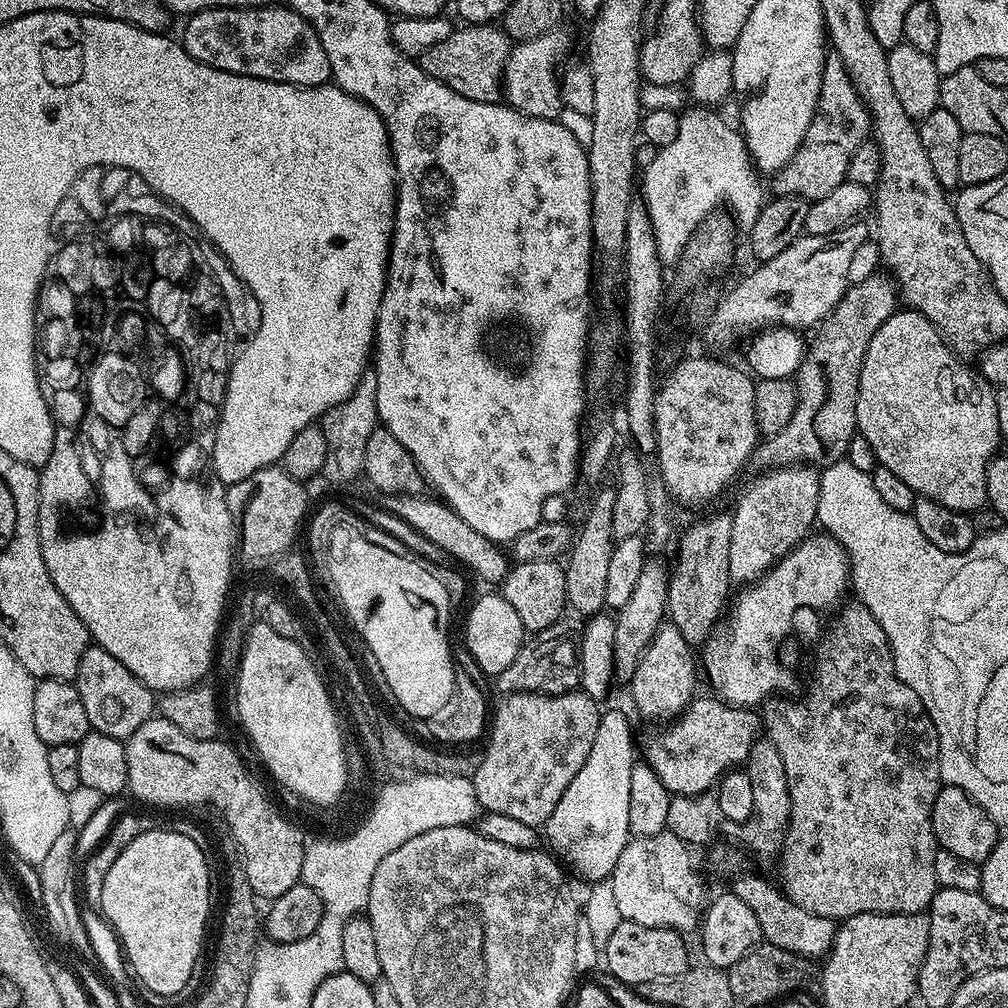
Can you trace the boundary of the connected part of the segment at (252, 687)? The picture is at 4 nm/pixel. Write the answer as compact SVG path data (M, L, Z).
M251 628L250 638L242 644L242 651L244 651L244 657L240 660L240 677L236 680L236 708L240 711L240 720L244 723L244 728L248 731L248 736L252 739L252 744L256 747L257 754L264 759L265 766L272 771L272 776L277 780L277 785L292 784L296 787L292 795L293 797L298 795L299 792L304 792L303 797L311 801L333 801L341 799L346 792L344 791L344 787L349 787L350 784L347 770L347 760L350 756L346 751L344 733L338 729L335 721L330 720L333 710L327 707L326 702L322 698L320 688L314 682L312 668L306 654L302 652L298 645L290 642L290 638L282 638L276 632L268 632L268 628Z

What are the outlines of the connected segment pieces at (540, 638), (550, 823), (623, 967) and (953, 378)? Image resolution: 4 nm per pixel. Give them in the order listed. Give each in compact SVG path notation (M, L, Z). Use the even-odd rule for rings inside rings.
M565 614L546 630L525 639L518 650L518 658L506 666L494 684L501 688L501 693L546 692L557 696L563 692L574 692L580 688L580 639L584 633L585 617L579 614Z
M601 711L590 755L582 762L582 770L574 774L574 782L570 782L562 798L558 798L554 814L550 814L542 826L543 839L544 836L548 839L547 847L573 877L581 876L590 882L607 880L614 866L618 866L618 858L630 839L630 776L637 760L631 722L620 712Z
M622 920L602 951L602 964L606 971L623 984L637 986L650 979L682 974L690 967L690 944L674 928L638 926L638 922Z
M911 310L893 312L890 318L886 318L886 322L882 322L882 326L878 326L874 338L870 338L870 346L866 350L866 358L862 362L858 402L856 403L856 427L859 435L864 436L866 442L870 442L877 461L883 468L898 474L898 478L902 478L902 482L906 482L906 486L910 486L910 490L914 490L917 496L925 496L934 502L942 502L942 506L950 506L950 510L971 514L974 510L985 507L988 498L986 494L986 470L992 457L997 455L999 448L996 447L1001 447L1002 444L1000 423L998 422L998 406L992 385L984 379L983 375L976 373L975 376L966 365L960 364L959 358L951 351L955 352L922 313Z

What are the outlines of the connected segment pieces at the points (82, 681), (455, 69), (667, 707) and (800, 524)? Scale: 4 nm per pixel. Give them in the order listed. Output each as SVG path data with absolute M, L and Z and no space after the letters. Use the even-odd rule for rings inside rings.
M88 647L82 654L82 662L78 662L78 674L74 683L82 698L82 706L86 706L86 718L90 718L91 731L127 741L134 730L142 726L142 722L153 719L152 689L147 688L134 674L130 674L130 670L126 670L126 666L122 666L114 654L106 654L106 650Z
M495 23L469 24L453 30L446 42L430 46L423 54L422 67L438 82L462 94L462 98L470 98L470 102L498 104L502 100L504 67L509 51L510 41L503 27Z
M670 622L660 625L648 648L636 662L636 669L630 681L632 700L636 708L648 720L665 720L671 722L692 703L696 692L696 672L698 676L698 660L692 657L693 645L678 634L678 630Z
M780 466L768 470L744 492L732 512L730 530L730 578L733 585L751 586L765 576L780 557L797 548L813 531L817 523L818 494L820 493L820 472L812 466Z

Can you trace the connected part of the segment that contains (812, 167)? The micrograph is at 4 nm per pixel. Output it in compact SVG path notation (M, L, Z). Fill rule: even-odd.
M825 59L816 112L796 152L775 173L776 181L772 184L775 195L780 198L805 196L805 201L811 202L830 194L830 190L845 183L852 151L862 143L869 132L868 111L864 109L860 95L854 90L846 68L838 59Z

